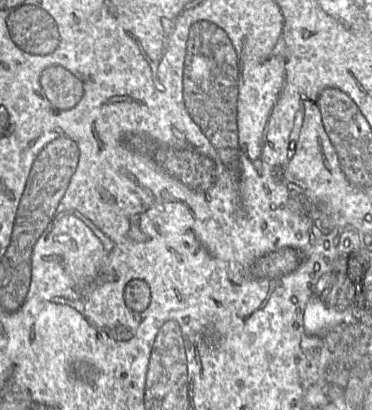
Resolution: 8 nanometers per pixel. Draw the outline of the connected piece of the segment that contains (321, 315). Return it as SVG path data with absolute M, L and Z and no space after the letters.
M314 301L303 316L304 329L310 335L325 335L346 320L346 313L329 308L323 302Z

